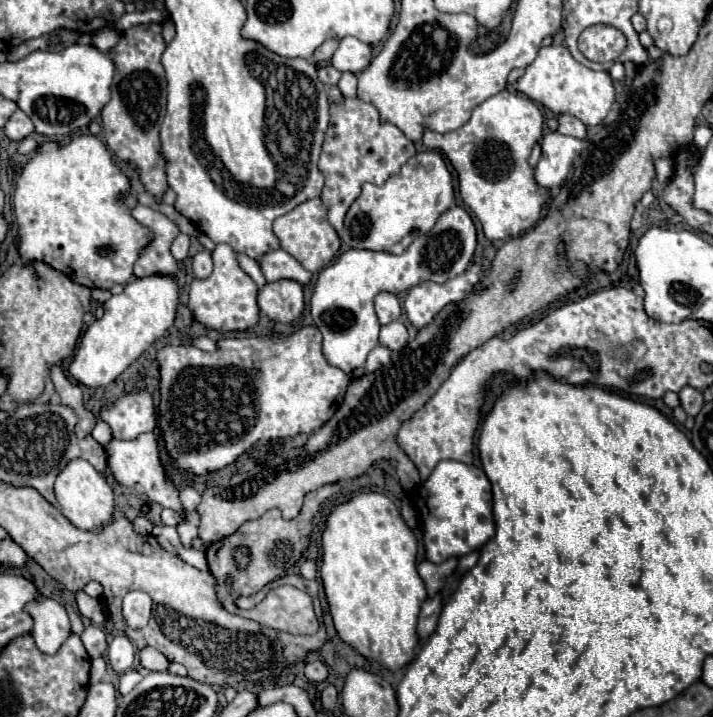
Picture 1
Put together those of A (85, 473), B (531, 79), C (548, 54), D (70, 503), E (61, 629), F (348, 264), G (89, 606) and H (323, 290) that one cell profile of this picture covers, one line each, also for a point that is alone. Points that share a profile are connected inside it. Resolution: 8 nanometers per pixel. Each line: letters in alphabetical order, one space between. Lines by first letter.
A D
B C
E
F H
G

